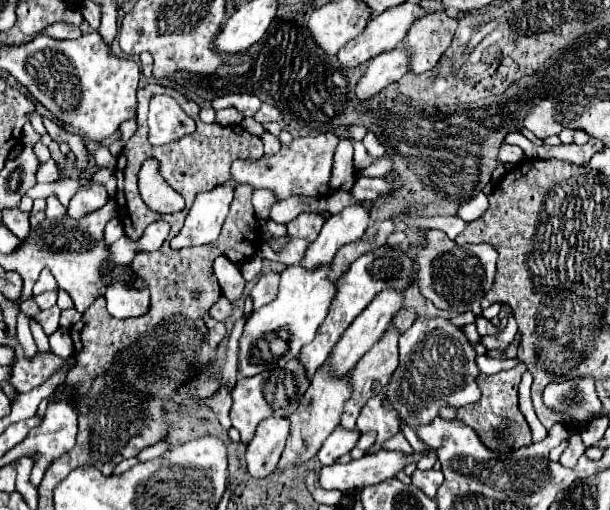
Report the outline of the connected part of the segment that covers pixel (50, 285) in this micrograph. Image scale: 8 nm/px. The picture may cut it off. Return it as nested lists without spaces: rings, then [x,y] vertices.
[[[48,268],[42,270],[38,282],[34,284],[34,296],[36,296],[36,294],[42,294],[42,292],[46,292],[46,290],[58,290],[58,284],[56,284],[56,280],[54,280],[54,276],[50,274]]]

